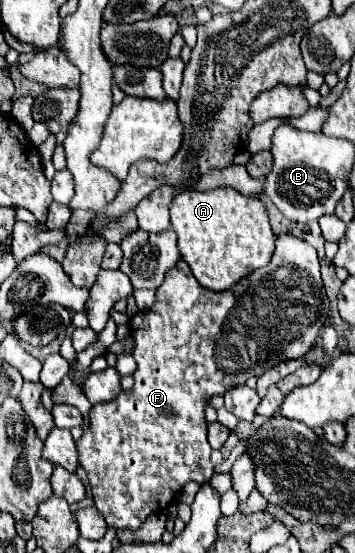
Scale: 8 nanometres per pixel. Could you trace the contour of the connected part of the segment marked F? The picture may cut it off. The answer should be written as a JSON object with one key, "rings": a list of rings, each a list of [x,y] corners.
{"rings":[[[279,235],[277,237],[277,247],[275,247],[275,253],[273,253],[271,261],[265,267],[257,269],[253,275],[241,279],[237,285],[233,285],[227,291],[211,291],[211,289],[201,287],[197,283],[197,279],[193,277],[189,265],[183,259],[173,269],[169,269],[163,285],[157,289],[155,305],[151,309],[147,309],[147,311],[139,311],[129,321],[131,335],[133,335],[133,341],[135,341],[133,357],[137,361],[137,371],[133,375],[133,379],[135,379],[133,389],[121,393],[115,401],[109,401],[109,403],[103,403],[103,405],[95,405],[91,409],[91,413],[89,413],[89,427],[83,431],[83,437],[77,443],[79,463],[87,471],[87,477],[89,477],[89,483],[91,483],[91,493],[93,493],[93,499],[95,499],[95,507],[105,517],[107,525],[113,527],[113,529],[139,529],[149,515],[163,513],[163,509],[167,509],[177,499],[177,493],[181,491],[181,487],[185,483],[189,483],[189,481],[197,481],[199,485],[207,483],[213,477],[213,473],[215,473],[213,465],[211,465],[211,459],[209,459],[211,445],[207,441],[207,421],[205,421],[205,409],[209,405],[209,399],[215,397],[215,395],[225,395],[231,387],[243,385],[249,377],[263,375],[267,369],[275,367],[279,361],[303,357],[317,343],[327,317],[329,317],[329,299],[325,295],[325,287],[323,287],[323,279],[321,279],[319,255],[309,243],[305,243],[303,239],[293,237],[293,235]]]}

